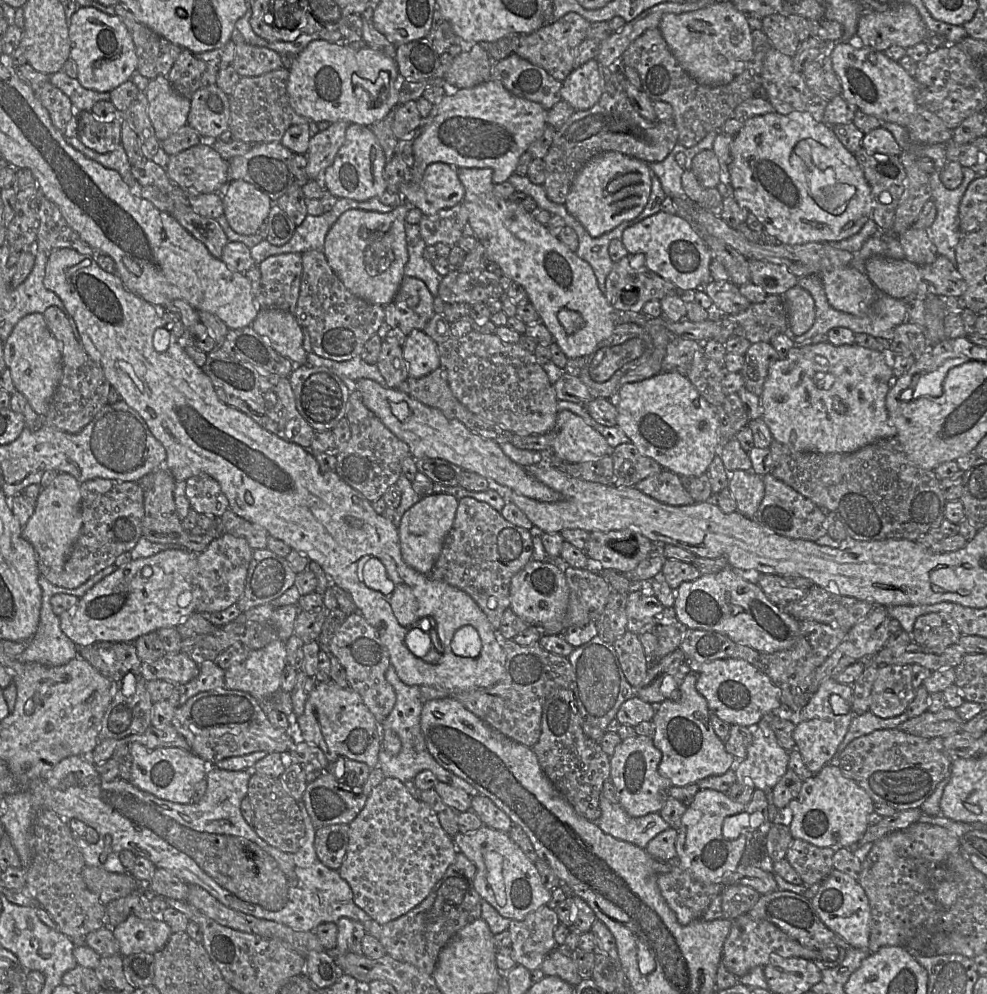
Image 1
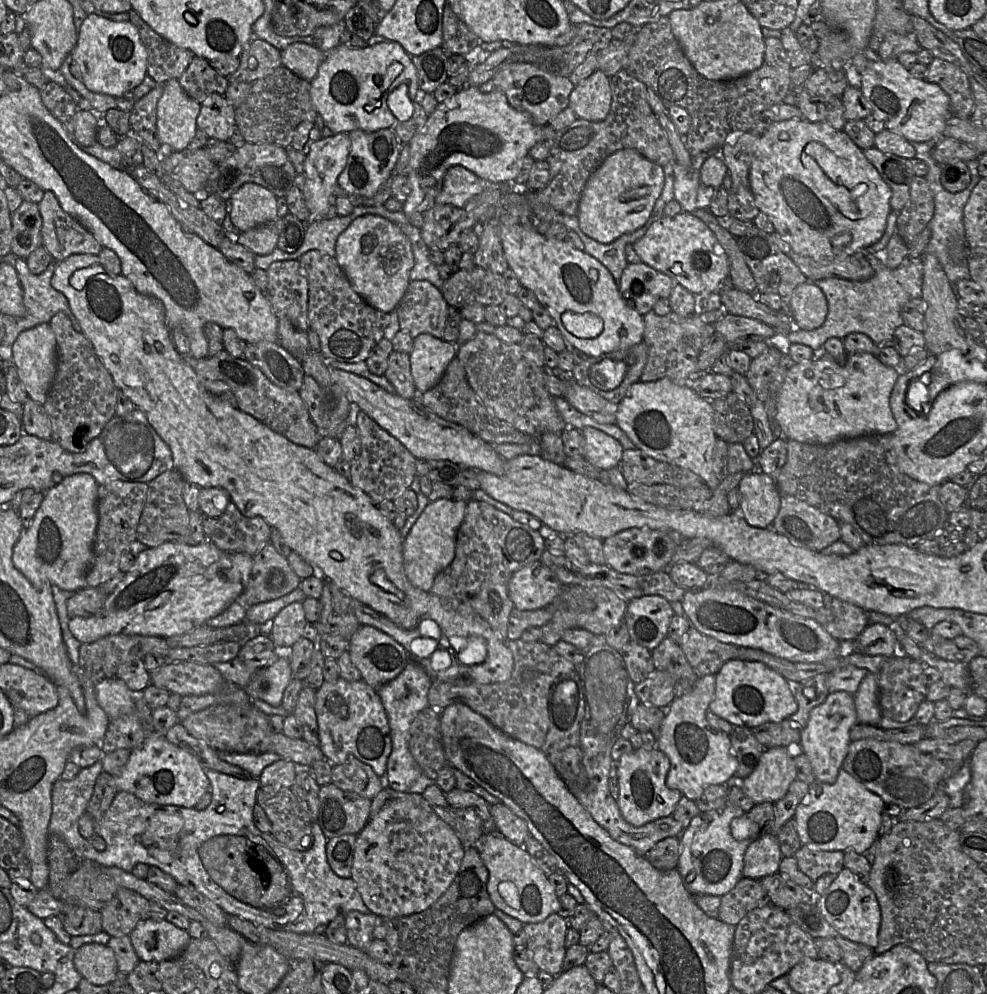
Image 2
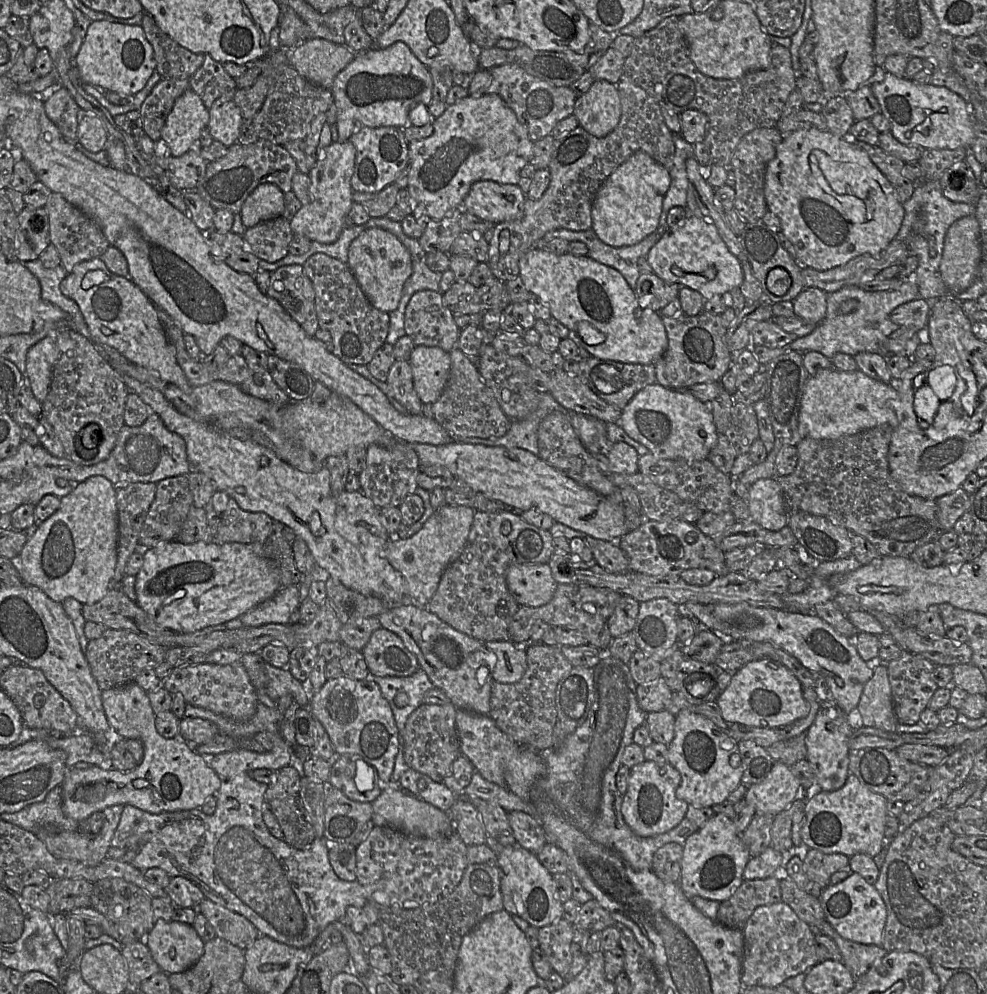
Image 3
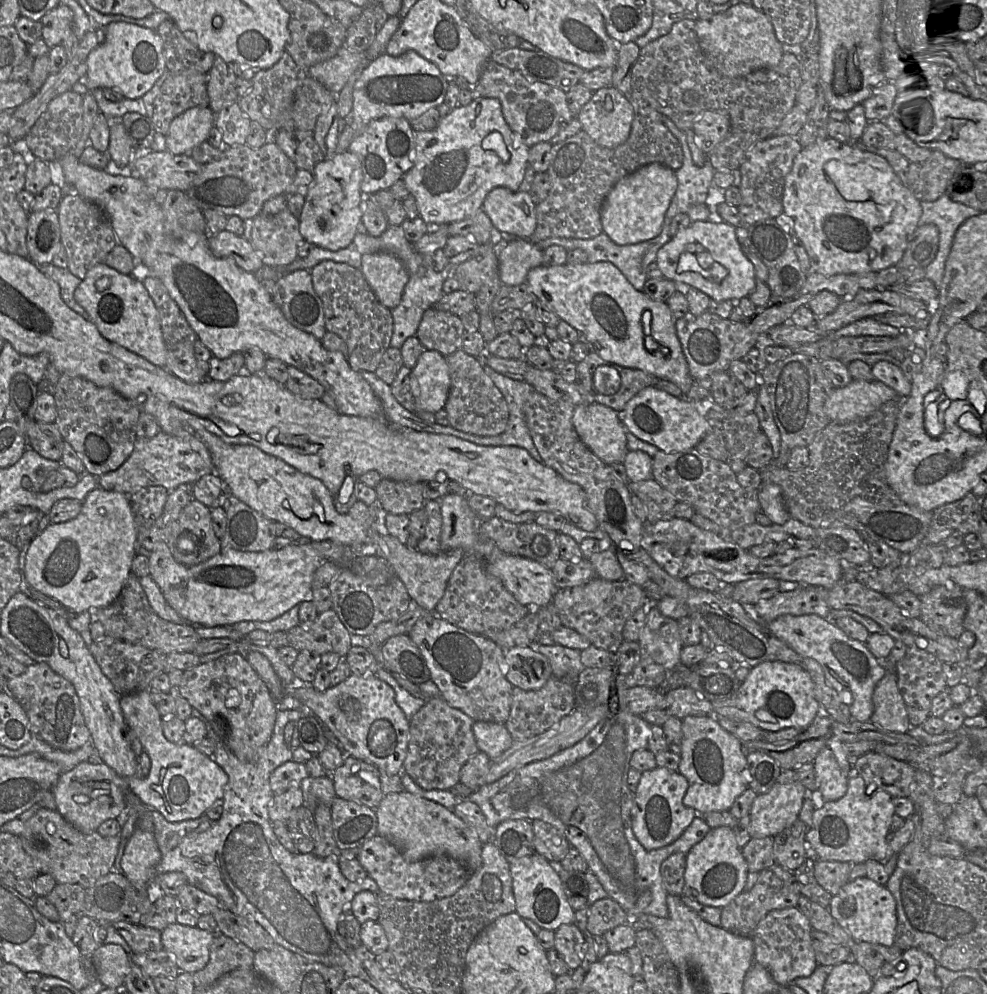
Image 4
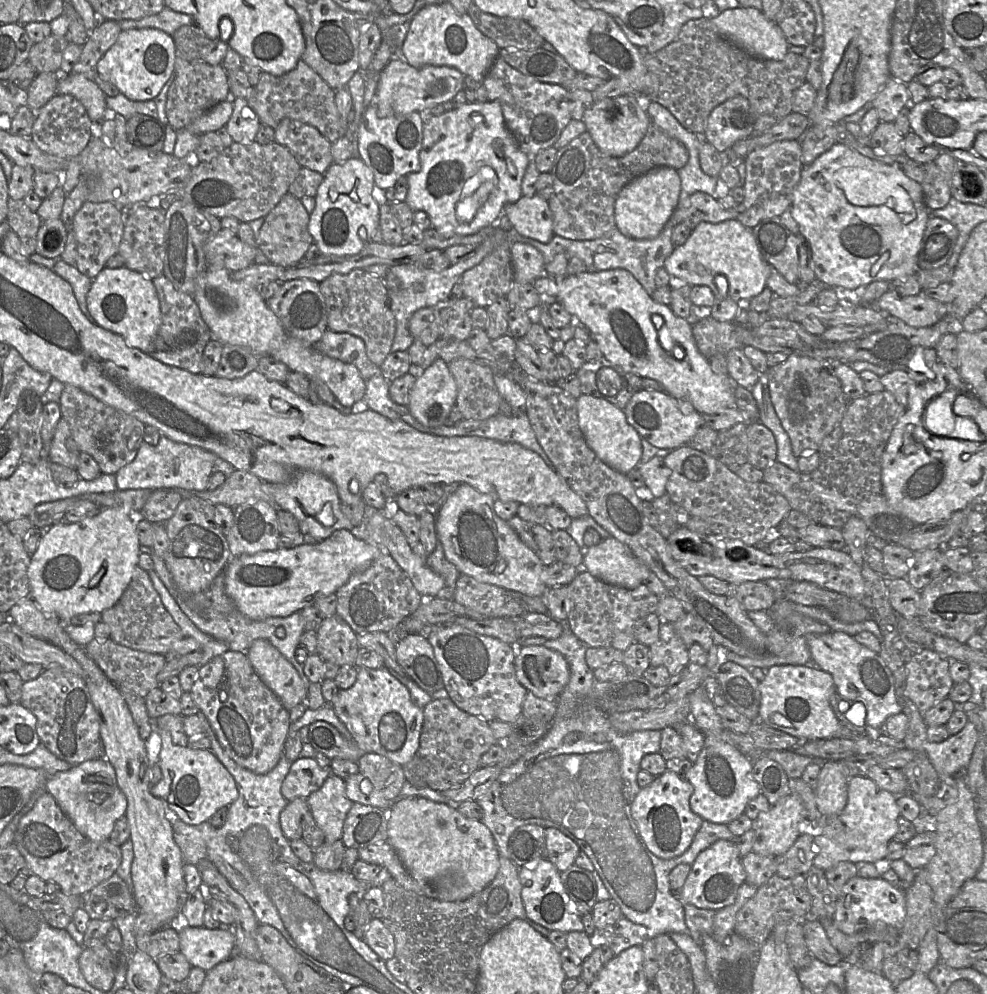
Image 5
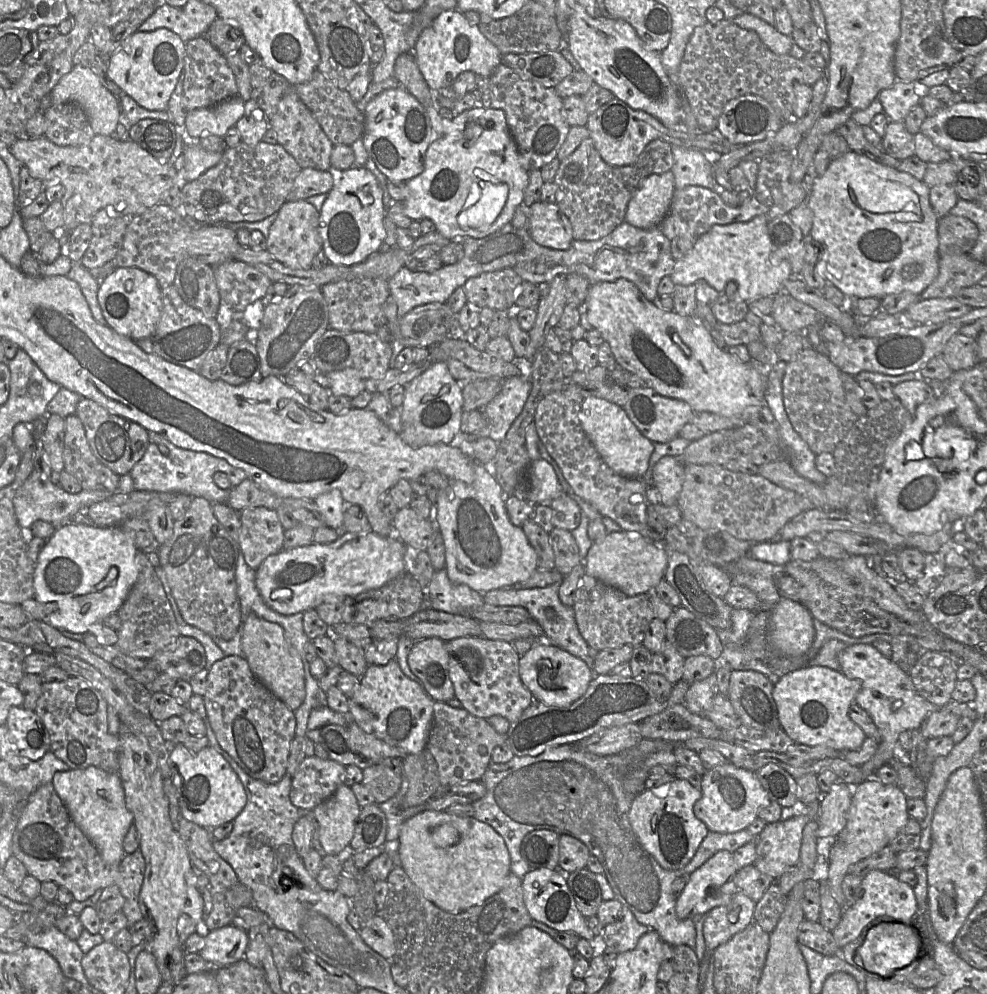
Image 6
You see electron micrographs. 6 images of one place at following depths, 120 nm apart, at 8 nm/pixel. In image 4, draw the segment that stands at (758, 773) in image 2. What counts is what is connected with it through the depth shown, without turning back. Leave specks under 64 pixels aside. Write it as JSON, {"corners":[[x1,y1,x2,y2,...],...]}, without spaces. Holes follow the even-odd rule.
{"corners":[[798,780,777,782,768,793,758,794,749,813,751,838,774,837,791,826,798,819,804,795]]}

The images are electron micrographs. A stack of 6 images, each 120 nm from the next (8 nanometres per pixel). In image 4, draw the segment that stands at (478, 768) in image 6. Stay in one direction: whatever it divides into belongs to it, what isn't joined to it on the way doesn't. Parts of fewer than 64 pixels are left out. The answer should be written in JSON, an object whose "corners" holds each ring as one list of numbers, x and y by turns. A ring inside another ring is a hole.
{"corners":[[442,697,431,698,410,719,403,769,425,790,450,790,459,783,463,765,479,752,473,733,474,720,451,707]]}

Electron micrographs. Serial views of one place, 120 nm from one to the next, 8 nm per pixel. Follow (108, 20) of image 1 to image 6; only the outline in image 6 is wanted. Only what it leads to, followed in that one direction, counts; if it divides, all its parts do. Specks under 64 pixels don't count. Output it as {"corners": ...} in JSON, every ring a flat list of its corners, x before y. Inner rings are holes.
{"corners":[[165,28,136,31,111,55,106,73,124,94,142,108,167,111,169,99,183,70,184,56,185,43,172,31]]}

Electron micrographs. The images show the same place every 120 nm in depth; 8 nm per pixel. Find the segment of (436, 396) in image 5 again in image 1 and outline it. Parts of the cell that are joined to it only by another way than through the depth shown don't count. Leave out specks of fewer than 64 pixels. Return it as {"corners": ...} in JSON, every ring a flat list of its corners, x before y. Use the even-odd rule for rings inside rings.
{"corners":[[414,329,406,337,402,353,409,376,422,378,440,367,438,344,423,330]]}

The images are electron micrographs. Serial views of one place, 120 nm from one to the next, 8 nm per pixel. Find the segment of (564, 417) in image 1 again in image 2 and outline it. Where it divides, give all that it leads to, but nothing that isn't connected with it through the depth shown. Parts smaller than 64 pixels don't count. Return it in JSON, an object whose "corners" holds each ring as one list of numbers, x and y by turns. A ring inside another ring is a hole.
{"corners":[[593,427,580,431,585,440,583,457,591,465,600,470,619,467,624,448,618,440]]}

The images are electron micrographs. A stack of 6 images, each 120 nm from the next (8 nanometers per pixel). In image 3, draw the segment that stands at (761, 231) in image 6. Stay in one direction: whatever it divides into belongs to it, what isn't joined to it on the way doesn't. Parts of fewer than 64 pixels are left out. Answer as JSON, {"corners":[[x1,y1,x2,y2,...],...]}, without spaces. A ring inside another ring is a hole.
{"corners":[[686,216,674,226,668,227,650,249,646,259,663,281,695,290,705,300,721,297,733,288,739,288,744,278,740,260,729,251,717,227,697,216]]}

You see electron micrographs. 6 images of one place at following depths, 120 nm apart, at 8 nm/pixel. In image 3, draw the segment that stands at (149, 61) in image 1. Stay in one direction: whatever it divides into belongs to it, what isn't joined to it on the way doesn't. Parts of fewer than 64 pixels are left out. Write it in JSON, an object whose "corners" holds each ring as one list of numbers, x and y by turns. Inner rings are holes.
{"corners":[[144,13,140,26,145,33,146,39,153,47,156,61,155,72,160,74,162,78,189,79,202,66,205,56,193,53,173,41,159,28,151,15]]}

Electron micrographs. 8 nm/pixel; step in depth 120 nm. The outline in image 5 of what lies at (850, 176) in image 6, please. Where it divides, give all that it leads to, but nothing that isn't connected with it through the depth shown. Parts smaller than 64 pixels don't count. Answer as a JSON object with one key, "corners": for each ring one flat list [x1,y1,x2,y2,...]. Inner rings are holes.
{"corners":[[836,143,828,151,819,156,809,166,803,165,801,179,793,192,792,203,790,206,792,217,799,225,799,235,804,238,809,246,814,262,814,272,816,279,823,282,827,287,855,290,860,286,867,286,874,281,888,281,911,275,918,270,918,254,927,226,930,210,924,202,922,184,907,177,902,169,893,165,884,164,871,159,861,153,849,148,848,146]]}

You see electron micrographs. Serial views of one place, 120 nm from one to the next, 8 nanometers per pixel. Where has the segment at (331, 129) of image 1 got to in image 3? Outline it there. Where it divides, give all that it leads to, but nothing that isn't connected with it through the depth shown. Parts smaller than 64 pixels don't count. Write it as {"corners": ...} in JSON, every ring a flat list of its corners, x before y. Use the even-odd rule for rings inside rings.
{"corners":[[350,141,331,143,319,152,319,160,308,175,309,203,303,205,290,221,293,234,300,234,323,244,331,244,339,238,346,227,346,219,353,203,351,177,355,158,356,150]]}

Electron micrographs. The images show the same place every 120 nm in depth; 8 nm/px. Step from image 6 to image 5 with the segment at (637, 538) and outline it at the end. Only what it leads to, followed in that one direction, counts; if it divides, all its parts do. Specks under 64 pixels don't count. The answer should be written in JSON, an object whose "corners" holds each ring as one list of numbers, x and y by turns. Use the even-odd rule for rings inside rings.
{"corners":[[611,536,588,548,581,570,610,585,626,589,635,589,643,584,651,571,626,545]]}

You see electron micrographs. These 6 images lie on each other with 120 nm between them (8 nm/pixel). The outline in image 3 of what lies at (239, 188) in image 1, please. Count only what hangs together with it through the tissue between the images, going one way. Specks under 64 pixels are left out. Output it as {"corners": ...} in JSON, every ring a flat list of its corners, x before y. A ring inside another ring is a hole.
{"corners":[[258,185,242,205,243,225,251,228,261,222,279,217,284,211,284,193,275,185]]}

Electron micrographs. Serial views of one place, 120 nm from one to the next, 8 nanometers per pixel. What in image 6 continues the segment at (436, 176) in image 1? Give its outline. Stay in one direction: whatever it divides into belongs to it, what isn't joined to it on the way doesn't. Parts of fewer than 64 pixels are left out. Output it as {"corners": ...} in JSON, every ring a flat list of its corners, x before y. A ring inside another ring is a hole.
{"corners":[[538,201,532,204,531,206,522,205,522,207,526,207,526,212,528,216,528,224,526,228,530,236,536,243,538,243,541,246,555,250,567,250,571,246,571,243,574,240,572,225,567,216,562,212,562,210,556,203,545,203]]}

